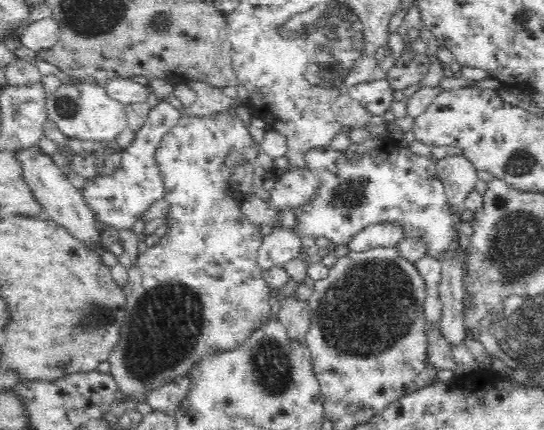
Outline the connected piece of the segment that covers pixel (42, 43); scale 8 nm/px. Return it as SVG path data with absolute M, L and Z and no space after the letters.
M52 17L41 18L28 26L25 26L18 33L22 46L33 51L49 49L56 44L59 35L59 26Z

